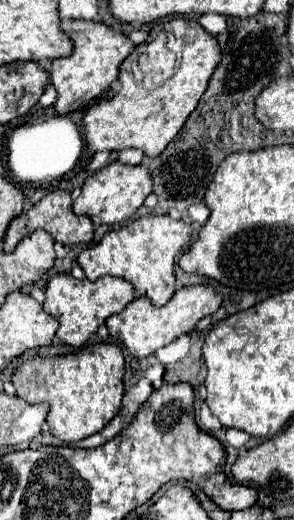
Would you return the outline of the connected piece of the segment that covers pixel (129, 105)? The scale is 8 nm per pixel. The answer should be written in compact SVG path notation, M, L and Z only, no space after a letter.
M173 18L165 26L169 32L173 32L179 46L175 74L161 84L141 84L135 82L135 72L133 72L133 62L139 58L139 54L127 58L121 64L121 74L119 74L121 90L117 92L117 96L99 100L85 110L83 127L87 146L91 152L99 150L119 152L125 148L141 148L151 158L159 156L165 150L165 146L183 128L185 120L195 110L197 102L207 90L211 74L221 62L221 48L215 36L205 32L195 18Z

